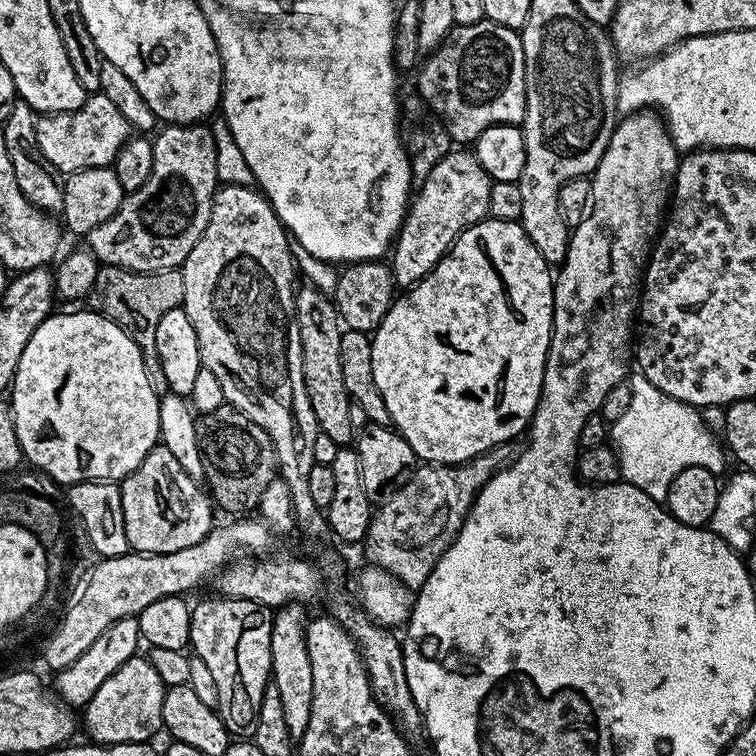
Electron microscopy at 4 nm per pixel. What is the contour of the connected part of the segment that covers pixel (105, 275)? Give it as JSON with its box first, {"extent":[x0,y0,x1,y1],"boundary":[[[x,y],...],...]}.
{"extent":[91,264,184,394],"boundary":[[[105,264],[98,270],[98,278],[94,278],[91,300],[91,307],[95,311],[107,320],[114,321],[138,346],[146,366],[146,378],[150,378],[150,386],[157,394],[163,393],[168,383],[162,374],[162,362],[158,358],[154,334],[158,330],[158,322],[162,322],[162,314],[184,303],[183,271],[168,268],[165,272],[131,272]]]}

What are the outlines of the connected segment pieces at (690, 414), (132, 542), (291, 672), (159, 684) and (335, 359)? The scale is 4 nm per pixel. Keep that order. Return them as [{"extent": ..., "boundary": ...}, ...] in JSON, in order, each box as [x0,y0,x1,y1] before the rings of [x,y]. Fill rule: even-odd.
[{"extent":[610,376,725,502],"boundary":[[[633,376],[630,380],[630,406],[626,406],[626,414],[622,414],[622,418],[610,424],[610,440],[616,459],[620,462],[623,483],[633,484],[650,498],[664,502],[668,498],[670,482],[674,482],[674,478],[686,470],[686,466],[702,466],[711,472],[723,473],[725,449],[704,425],[700,417],[703,415],[691,404],[684,404],[658,390],[658,386],[650,383],[645,376]]]},{"extent":[119,446,210,554],"boundary":[[[163,446],[151,448],[139,466],[119,481],[122,518],[126,522],[128,547],[133,553],[170,554],[186,550],[186,546],[194,546],[208,536],[210,528],[204,523],[208,520],[209,501],[196,484],[199,483],[182,470],[178,458]],[[184,512],[188,512],[188,516],[184,516]]]},{"extent":[270,602,314,738],"boundary":[[[293,602],[275,609],[270,634],[270,683],[278,686],[278,694],[282,697],[282,714],[293,738],[304,735],[310,722],[310,706],[314,702],[314,670],[310,670],[310,654],[306,646],[306,625],[310,616],[304,613],[304,608],[303,603]]]},{"extent":[82,655,166,746],"boundary":[[[143,655],[131,656],[128,661],[90,698],[82,712],[82,724],[88,727],[88,732],[93,741],[105,746],[110,744],[143,744],[151,741],[151,736],[156,731],[164,728],[162,718],[162,702],[166,686],[162,678],[158,678],[158,670],[154,670],[151,659],[142,658]]]},{"extent":[296,286,354,446],"boundary":[[[311,286],[297,287],[296,329],[302,346],[302,374],[308,401],[314,410],[314,418],[319,431],[326,433],[338,446],[353,443],[352,412],[354,405],[342,382],[342,358],[340,357],[340,334],[342,321],[336,311],[335,303],[325,293]]]}]

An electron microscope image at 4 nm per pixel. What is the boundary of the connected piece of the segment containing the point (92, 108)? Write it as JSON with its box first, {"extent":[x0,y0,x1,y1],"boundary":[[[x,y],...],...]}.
{"extent":[36,94,130,174],"boundary":[[[102,94],[89,95],[81,108],[73,112],[41,115],[36,121],[36,133],[46,162],[60,174],[115,165],[116,156],[130,138],[126,118],[122,118],[118,106]]]}

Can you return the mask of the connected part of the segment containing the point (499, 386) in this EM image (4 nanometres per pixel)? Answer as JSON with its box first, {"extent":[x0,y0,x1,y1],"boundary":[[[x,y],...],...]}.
{"extent":[370,218,553,464],"boundary":[[[485,218],[461,232],[443,258],[418,283],[393,299],[388,313],[370,336],[372,369],[374,382],[382,394],[382,402],[386,402],[386,410],[392,419],[391,427],[408,443],[417,461],[430,464],[465,464],[467,460],[473,460],[478,454],[488,452],[491,448],[515,441],[515,436],[527,429],[536,403],[540,400],[548,347],[552,341],[553,283],[553,269],[544,261],[542,254],[538,254],[534,242],[530,242],[526,230],[519,222]]]}

